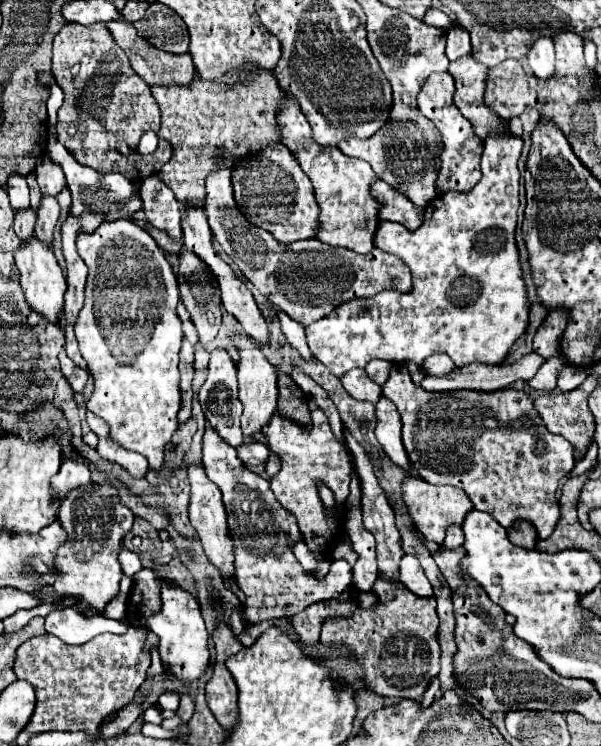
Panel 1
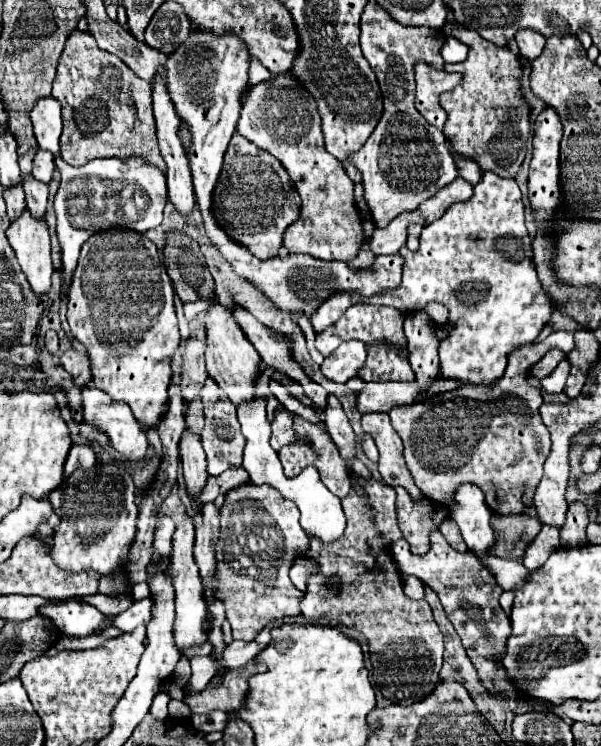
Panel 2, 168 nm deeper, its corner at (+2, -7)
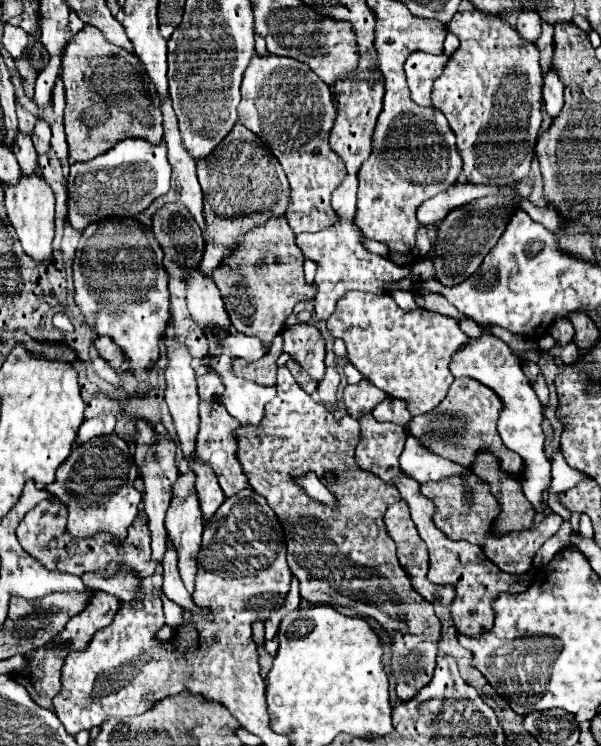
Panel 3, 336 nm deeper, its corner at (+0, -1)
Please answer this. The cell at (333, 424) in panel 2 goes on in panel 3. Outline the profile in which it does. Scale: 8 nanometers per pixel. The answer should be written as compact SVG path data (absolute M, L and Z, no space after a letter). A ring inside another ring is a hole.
M327 368L325 378L319 382L319 388L317 388L319 400L329 408L337 408L337 402L339 402L337 390L339 390L339 372L335 368Z

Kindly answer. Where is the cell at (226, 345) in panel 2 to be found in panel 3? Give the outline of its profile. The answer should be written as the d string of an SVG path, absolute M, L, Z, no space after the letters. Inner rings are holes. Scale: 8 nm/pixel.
M197 270L187 274L185 284L189 290L187 308L197 326L207 336L213 336L215 330L231 330L231 320L215 282Z

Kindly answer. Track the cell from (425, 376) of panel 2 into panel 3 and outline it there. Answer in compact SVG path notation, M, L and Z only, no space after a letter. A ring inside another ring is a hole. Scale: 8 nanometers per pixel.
M391 396L387 400L383 400L371 414L379 422L395 422L401 426L407 426L407 422L411 420L409 410L407 410L407 402L403 402L399 398L391 398Z

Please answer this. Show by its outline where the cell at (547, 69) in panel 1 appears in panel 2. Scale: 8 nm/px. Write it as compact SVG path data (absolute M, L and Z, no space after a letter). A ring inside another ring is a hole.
M517 30L515 42L519 46L521 56L529 62L539 58L545 48L545 38L541 34L535 34L535 30Z

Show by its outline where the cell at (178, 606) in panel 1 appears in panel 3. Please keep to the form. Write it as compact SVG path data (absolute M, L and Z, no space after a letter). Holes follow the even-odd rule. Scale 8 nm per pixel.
M197 494L171 500L171 506L165 516L165 528L179 554L181 580L187 592L193 592L197 554L201 550L201 534L203 534L203 516L197 504Z

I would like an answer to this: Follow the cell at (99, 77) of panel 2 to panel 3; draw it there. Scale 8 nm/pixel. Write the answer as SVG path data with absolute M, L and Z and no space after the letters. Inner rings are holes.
M83 26L83 30L81 32L77 32L71 40L69 40L69 44L65 46L65 52L63 52L63 64L61 64L61 80L63 80L63 84L65 84L65 134L67 134L67 142L69 142L69 156L73 158L73 160L77 160L77 162L87 162L87 160L93 160L95 156L99 156L99 154L103 154L103 152L107 152L107 150L111 150L117 142L121 142L121 140L125 140L125 138L143 138L143 140L147 140L147 142L151 142L151 144L159 144L161 140L163 140L163 116L161 116L161 102L157 100L157 92L155 92L155 88L153 88L153 84L151 84L151 80L149 80L149 76L147 76L147 72L145 72L145 66L141 64L141 60L137 60L137 56L135 54L131 54L131 52L125 52L123 48L117 48L115 44L109 44L103 36L101 36L101 32L97 30L97 28L93 28L93 26Z

